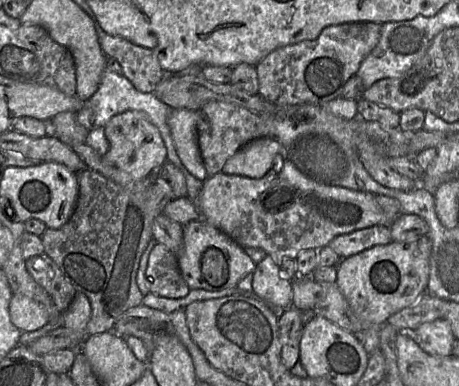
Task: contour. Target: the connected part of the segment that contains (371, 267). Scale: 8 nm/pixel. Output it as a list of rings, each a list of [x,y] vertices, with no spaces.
[[[425,235],[411,242],[391,241],[341,258],[335,283],[353,313],[363,324],[363,346],[368,355],[379,349],[379,329],[387,319],[414,305],[426,292],[430,271],[431,239]]]

